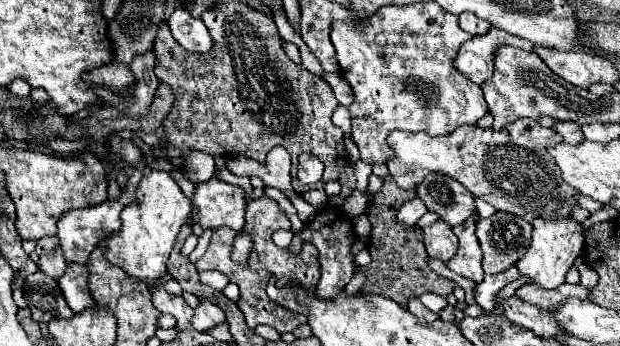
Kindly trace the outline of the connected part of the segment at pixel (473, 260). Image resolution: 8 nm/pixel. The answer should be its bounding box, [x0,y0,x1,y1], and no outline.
[446,220,484,282]

